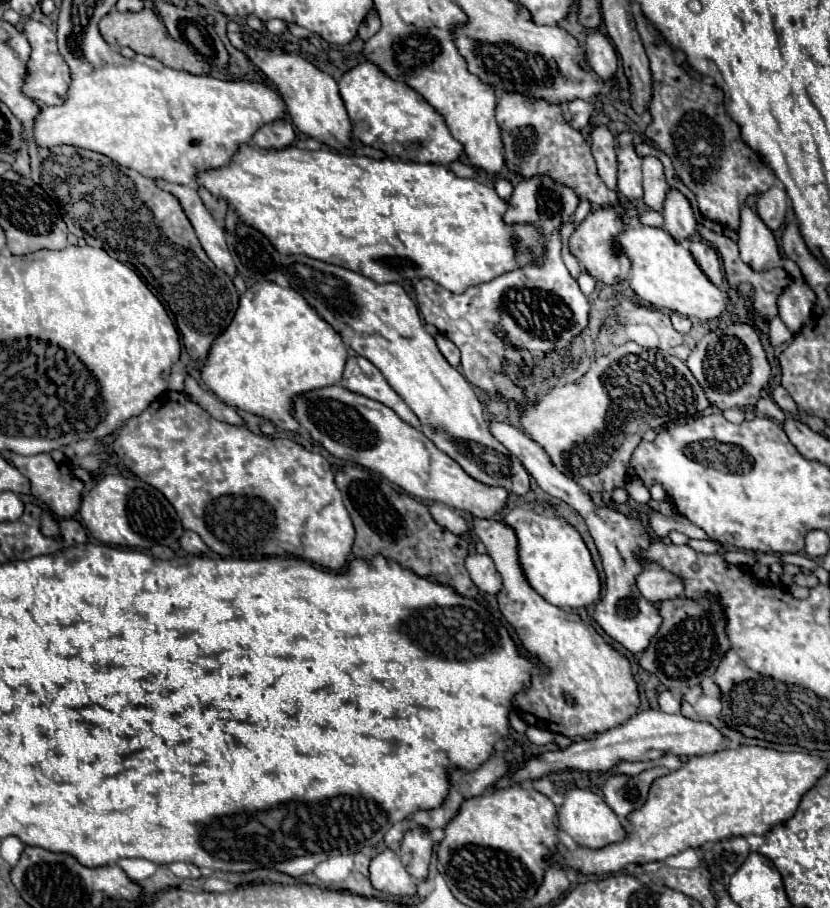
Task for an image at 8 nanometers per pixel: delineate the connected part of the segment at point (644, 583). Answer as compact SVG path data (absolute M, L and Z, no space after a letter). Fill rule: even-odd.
M650 563L638 575L636 585L642 591L642 595L652 603L674 599L674 597L680 597L684 593L684 581L680 577L676 577L674 573L668 573L666 569L660 569L654 563Z

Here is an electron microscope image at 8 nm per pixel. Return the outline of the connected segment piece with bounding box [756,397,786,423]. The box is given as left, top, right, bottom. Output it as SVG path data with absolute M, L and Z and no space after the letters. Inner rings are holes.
M766 397L766 399L760 399L758 403L756 403L756 411L760 413L760 415L766 415L766 417L770 417L770 419L776 419L776 421L784 421L784 417L786 417L786 413L770 399L770 397Z

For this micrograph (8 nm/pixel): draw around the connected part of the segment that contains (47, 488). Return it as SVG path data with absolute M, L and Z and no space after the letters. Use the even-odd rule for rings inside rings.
M52 451L52 453L40 453L40 455L10 455L10 461L14 463L16 469L20 469L22 475L26 475L32 483L32 495L36 499L40 499L42 503L48 505L48 509L58 517L58 519L66 519L72 517L80 505L80 493L84 489L84 483L76 477L72 477L72 463L60 453L60 451Z

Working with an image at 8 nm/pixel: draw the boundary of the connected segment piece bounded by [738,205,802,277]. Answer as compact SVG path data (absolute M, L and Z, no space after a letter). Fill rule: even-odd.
M742 205L740 209L738 237L740 237L738 239L740 257L754 271L762 271L770 267L784 267L790 273L790 277L802 277L800 267L794 261L780 257L772 231L768 229L768 225L764 225L758 213L748 205Z

